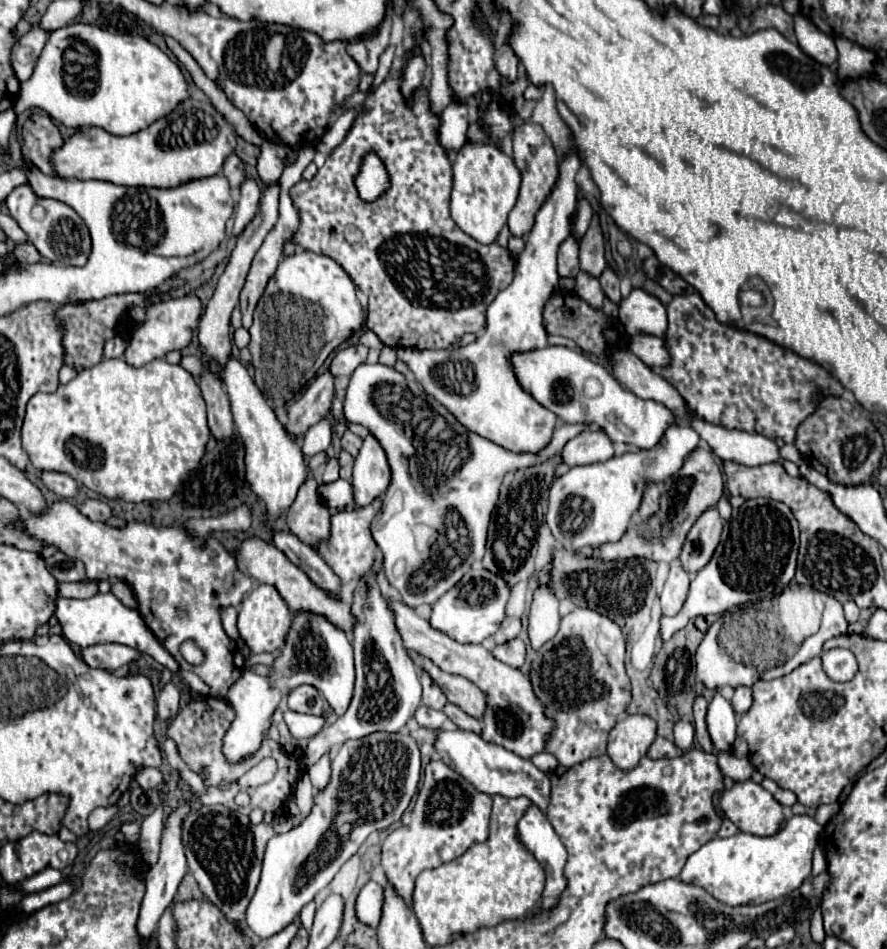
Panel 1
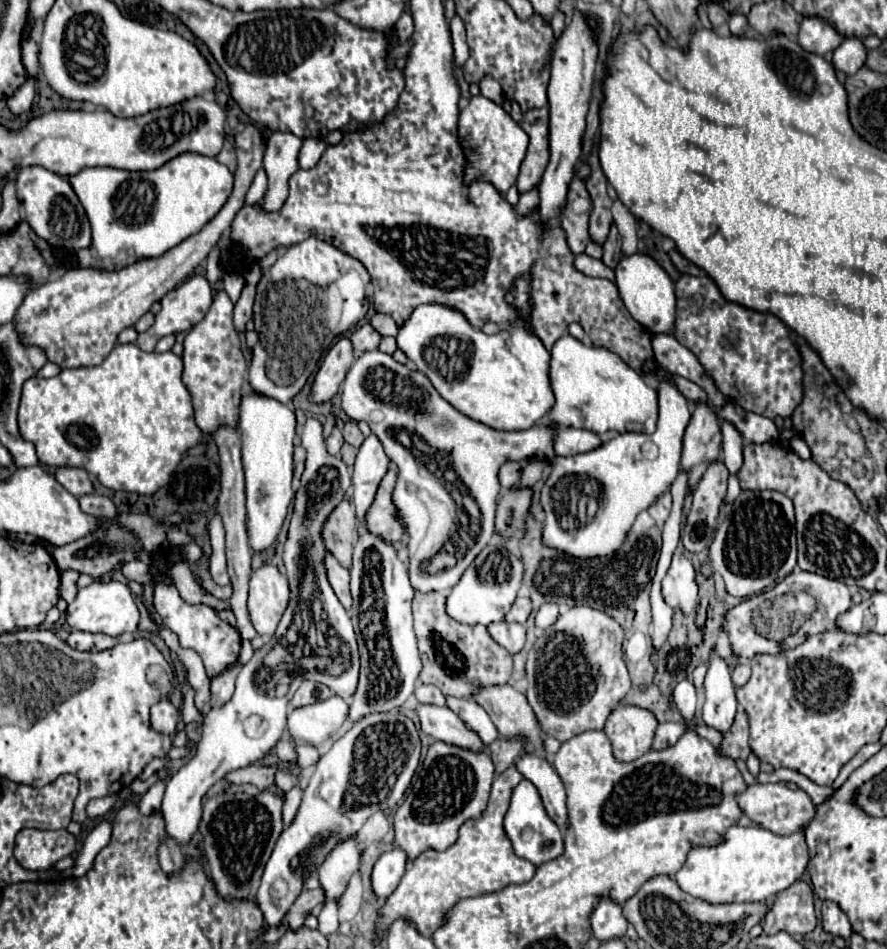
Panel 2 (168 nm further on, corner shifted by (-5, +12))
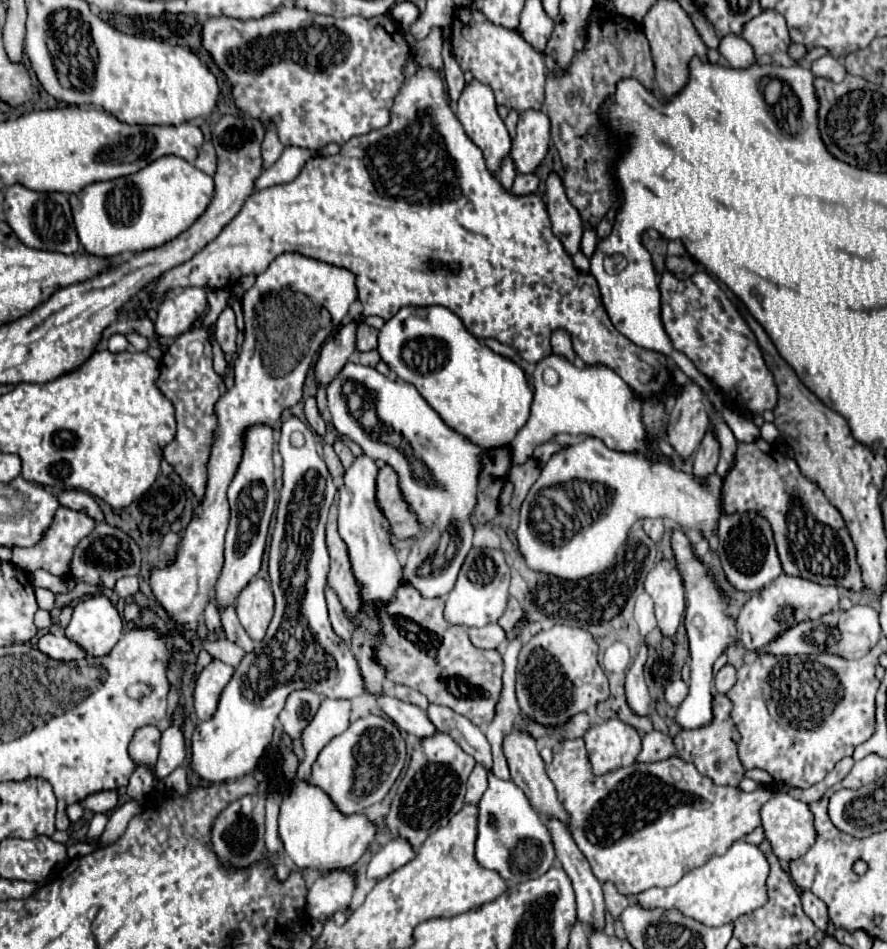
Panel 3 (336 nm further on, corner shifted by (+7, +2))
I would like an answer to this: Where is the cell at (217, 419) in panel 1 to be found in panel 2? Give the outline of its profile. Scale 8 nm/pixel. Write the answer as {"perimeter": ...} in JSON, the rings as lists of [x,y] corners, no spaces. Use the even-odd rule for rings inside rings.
{"perimeter":[[[217,427],[213,433],[213,441],[217,443],[219,449],[219,459],[221,459],[221,495],[217,501],[217,513],[221,515],[225,533],[227,533],[227,567],[229,567],[229,577],[233,585],[233,595],[231,595],[231,609],[237,617],[237,631],[241,633],[243,639],[253,639],[257,637],[255,629],[251,627],[247,619],[247,583],[249,583],[249,573],[251,573],[251,547],[249,547],[249,537],[247,537],[247,509],[245,509],[245,477],[243,477],[243,465],[241,465],[241,437],[235,427]]]}

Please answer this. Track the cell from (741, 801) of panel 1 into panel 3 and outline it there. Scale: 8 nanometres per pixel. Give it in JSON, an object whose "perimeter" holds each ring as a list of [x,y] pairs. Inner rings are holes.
{"perimeter":[[[779,793],[763,805],[761,819],[763,819],[763,829],[765,829],[765,839],[773,845],[773,853],[779,857],[783,870],[789,873],[789,861],[799,859],[803,853],[807,853],[817,839],[811,809],[803,801],[797,801],[787,793]]]}

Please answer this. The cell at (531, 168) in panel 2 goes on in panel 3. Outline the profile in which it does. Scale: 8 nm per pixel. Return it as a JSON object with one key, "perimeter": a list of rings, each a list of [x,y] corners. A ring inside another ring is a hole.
{"perimeter":[[[535,109],[523,111],[519,115],[517,137],[515,137],[513,149],[511,149],[511,157],[515,159],[517,173],[533,173],[537,169],[537,165],[545,159],[547,149],[549,149],[549,117],[543,111],[535,111]]]}

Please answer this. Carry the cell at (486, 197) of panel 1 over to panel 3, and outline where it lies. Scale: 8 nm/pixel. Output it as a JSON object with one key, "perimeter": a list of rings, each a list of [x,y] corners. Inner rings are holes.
{"perimeter":[[[473,79],[471,83],[465,83],[463,93],[459,97],[457,119],[461,121],[467,137],[483,151],[489,169],[491,171],[499,171],[499,165],[501,165],[503,157],[507,157],[509,151],[511,151],[511,139],[509,139],[509,133],[505,129],[503,119],[497,113],[497,103],[495,103],[493,89],[489,85],[485,85],[485,83],[477,81],[477,79]]]}

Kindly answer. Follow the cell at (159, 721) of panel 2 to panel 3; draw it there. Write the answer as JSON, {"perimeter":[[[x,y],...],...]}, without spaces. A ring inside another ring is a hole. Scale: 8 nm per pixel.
{"perimeter":[[[151,725],[135,733],[133,741],[129,743],[129,757],[135,761],[135,765],[147,765],[153,771],[159,755],[159,737],[161,731]]]}

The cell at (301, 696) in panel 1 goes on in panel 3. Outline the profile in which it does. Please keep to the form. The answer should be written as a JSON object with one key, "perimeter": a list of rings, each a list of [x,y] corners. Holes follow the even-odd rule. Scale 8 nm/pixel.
{"perimeter":[[[301,689],[301,691],[293,691],[287,697],[287,705],[279,715],[279,721],[283,725],[283,731],[289,735],[289,739],[293,741],[293,751],[303,757],[303,747],[301,747],[301,733],[303,729],[311,723],[311,719],[315,717],[317,709],[321,703],[321,695],[317,695],[311,689]]]}

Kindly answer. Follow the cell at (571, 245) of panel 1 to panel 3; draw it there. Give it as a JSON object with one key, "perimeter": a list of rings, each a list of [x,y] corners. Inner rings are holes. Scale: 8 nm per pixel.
{"perimeter":[[[551,171],[545,183],[547,183],[547,211],[551,217],[553,233],[563,241],[567,253],[575,255],[581,245],[583,219],[579,211],[569,203],[563,181],[557,173]]]}

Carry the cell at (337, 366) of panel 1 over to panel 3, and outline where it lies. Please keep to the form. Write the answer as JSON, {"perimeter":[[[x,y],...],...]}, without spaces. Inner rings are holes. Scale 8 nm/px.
{"perimeter":[[[361,323],[359,325],[359,331],[357,331],[357,351],[371,351],[377,347],[377,329],[369,327],[367,323]]]}

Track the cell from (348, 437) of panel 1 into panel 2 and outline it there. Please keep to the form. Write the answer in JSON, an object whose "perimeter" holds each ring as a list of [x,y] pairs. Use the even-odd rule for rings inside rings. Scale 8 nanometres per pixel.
{"perimeter":[[[349,421],[349,423],[345,423],[345,427],[343,427],[343,437],[345,437],[345,441],[349,443],[349,445],[353,445],[353,447],[359,447],[361,443],[363,443],[363,433],[359,431],[359,427],[357,427],[357,421]]]}

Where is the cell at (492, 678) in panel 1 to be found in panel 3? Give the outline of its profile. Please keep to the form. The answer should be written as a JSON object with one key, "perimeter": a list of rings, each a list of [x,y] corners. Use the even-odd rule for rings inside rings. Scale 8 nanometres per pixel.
{"perimeter":[[[477,765],[473,769],[473,773],[467,779],[467,793],[465,793],[465,805],[467,803],[477,803],[479,797],[485,793],[487,789],[487,773],[481,765]]]}

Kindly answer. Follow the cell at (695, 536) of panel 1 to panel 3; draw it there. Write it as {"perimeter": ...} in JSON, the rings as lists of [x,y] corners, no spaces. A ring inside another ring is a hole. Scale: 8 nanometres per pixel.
{"perimeter":[[[709,429],[705,433],[705,437],[701,439],[697,451],[695,451],[695,469],[693,473],[703,477],[707,473],[713,473],[715,467],[717,467],[717,461],[719,461],[719,441],[713,433],[713,429]]]}

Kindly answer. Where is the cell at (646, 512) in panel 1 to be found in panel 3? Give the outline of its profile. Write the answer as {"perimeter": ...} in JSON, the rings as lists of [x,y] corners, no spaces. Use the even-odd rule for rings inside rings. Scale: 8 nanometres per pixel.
{"perimeter":[[[643,519],[643,529],[653,541],[661,541],[661,537],[663,537],[663,519]]]}

